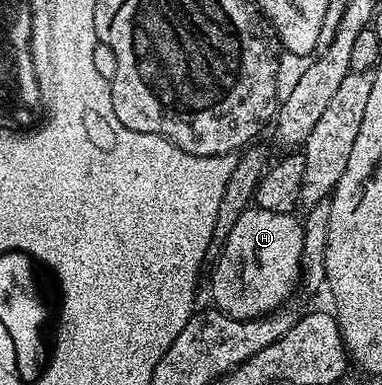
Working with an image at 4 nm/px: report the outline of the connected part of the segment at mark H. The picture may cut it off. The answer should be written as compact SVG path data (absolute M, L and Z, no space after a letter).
M250 206L229 232L225 245L214 260L211 299L218 310L234 319L259 319L279 310L301 283L303 225L294 214L269 213Z

